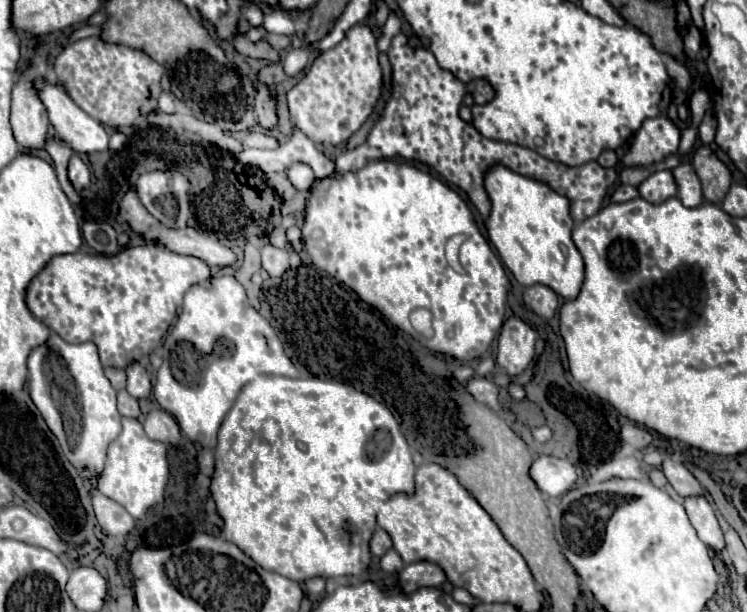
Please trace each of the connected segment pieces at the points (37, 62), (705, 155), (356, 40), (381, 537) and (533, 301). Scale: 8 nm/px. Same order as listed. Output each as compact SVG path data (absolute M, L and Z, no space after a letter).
M37 52L31 60L31 66L25 74L19 76L19 82L13 88L13 102L11 102L11 128L17 144L25 150L41 150L45 148L49 120L43 102L39 100L33 80L45 76L47 70L47 56Z
M699 146L693 154L693 168L703 186L703 198L715 206L721 206L729 186L731 172L729 168L713 154L709 146Z
M357 24L345 32L345 38L335 48L321 52L301 82L287 92L289 112L297 128L315 144L337 146L345 142L373 114L383 88L383 74L377 56L377 38L371 32L371 26Z
M377 528L373 538L371 538L371 552L373 552L373 556L383 556L391 548L393 548L393 542L391 542L389 534L383 528Z
M533 284L533 286L525 288L523 300L525 300L525 306L531 308L541 318L551 318L559 308L557 294L545 284Z

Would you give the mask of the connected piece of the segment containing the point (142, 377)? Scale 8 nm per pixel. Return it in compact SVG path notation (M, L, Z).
M137 362L127 368L127 392L137 400L151 396L151 378Z

